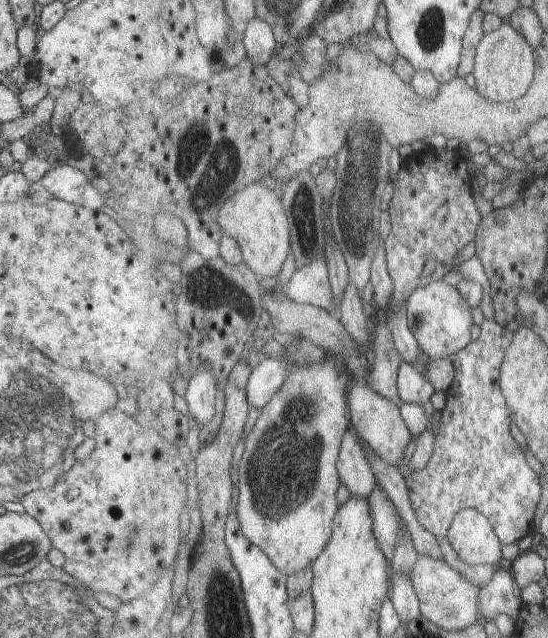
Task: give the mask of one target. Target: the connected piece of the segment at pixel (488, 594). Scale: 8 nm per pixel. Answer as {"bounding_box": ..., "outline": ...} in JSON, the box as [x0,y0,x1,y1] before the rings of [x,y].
{"bounding_box":[480,569,524,621],"outline":[[[499,569],[494,581],[483,589],[483,594],[480,596],[482,620],[492,621],[496,617],[500,617],[502,613],[518,619],[522,615],[522,612],[519,613],[519,611],[524,607],[520,594],[520,585],[514,570]]]}

